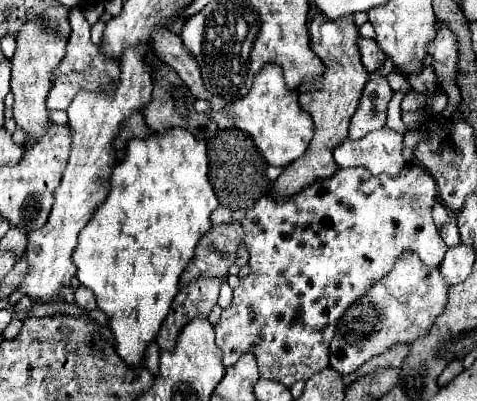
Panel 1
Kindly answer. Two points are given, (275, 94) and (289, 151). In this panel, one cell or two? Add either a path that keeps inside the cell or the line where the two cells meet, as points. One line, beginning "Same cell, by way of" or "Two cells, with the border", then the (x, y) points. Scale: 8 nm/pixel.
Same cell, by way of (283, 124)

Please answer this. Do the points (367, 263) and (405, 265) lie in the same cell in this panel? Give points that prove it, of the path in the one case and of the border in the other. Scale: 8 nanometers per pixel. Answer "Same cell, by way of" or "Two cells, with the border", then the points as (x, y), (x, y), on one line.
Two cells, with the border (367, 291), (369, 287), (373, 286), (373, 283), (379, 282), (387, 273), (390, 273), (395, 261), (406, 252), (415, 252), (427, 267), (433, 267)

